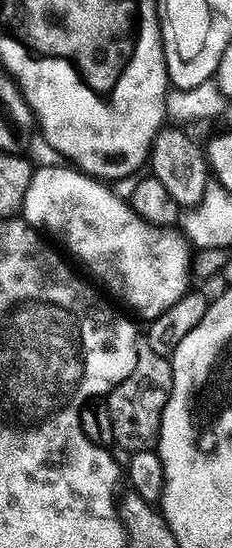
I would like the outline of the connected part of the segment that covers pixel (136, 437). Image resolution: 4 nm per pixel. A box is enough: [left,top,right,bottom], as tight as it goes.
[105,340,174,454]

